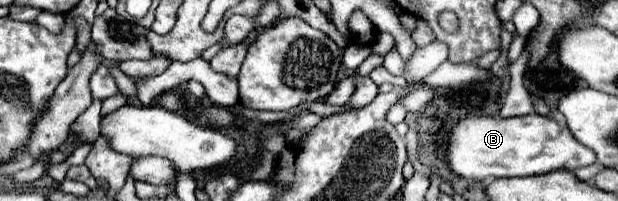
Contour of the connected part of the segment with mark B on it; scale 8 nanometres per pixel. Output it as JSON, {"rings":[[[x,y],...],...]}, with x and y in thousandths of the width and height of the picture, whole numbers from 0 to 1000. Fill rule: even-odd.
{"rings":[[[872,567],[833,587],[759,577],[733,617],[733,637],[723,657],[723,687],[723,806],[730,846],[759,896],[785,896],[791,876],[866,876],[905,836],[934,846],[963,806],[960,746],[934,706],[917,627]]]}

